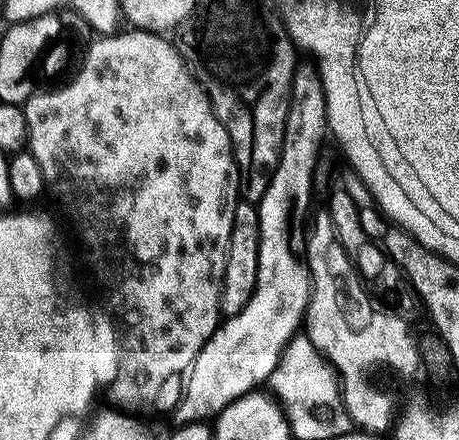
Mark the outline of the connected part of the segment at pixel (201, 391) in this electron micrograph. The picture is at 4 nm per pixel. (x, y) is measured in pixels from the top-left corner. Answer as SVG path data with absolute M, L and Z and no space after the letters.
M304 64L297 65L296 75L292 81L292 97L288 107L288 119L284 122L284 143L280 149L280 159L272 173L270 184L266 188L266 192L262 196L262 200L258 204L260 212L260 247L258 248L258 280L256 281L256 291L254 296L250 296L250 304L246 304L246 308L242 308L242 312L238 312L233 318L224 318L220 325L216 327L216 331L210 336L210 340L198 352L198 356L192 361L191 366L186 371L186 381L182 386L182 393L180 401L177 403L175 409L171 411L170 417L176 421L176 424L187 424L189 422L202 422L205 420L215 419L216 415L221 414L225 408L229 406L234 400L238 400L243 394L253 393L257 388L269 381L274 372L274 368L280 363L280 357L291 338L296 337L298 331L301 329L302 323L306 318L306 311L308 309L308 295L310 293L310 275L308 273L307 265L301 261L302 255L306 250L306 218L304 222L304 213L308 210L308 201L312 198L314 192L314 185L312 177L315 174L316 161L319 158L321 147L325 145L324 134L326 138L326 131L328 130L328 113L326 112L326 100L324 99L324 89L320 84L320 75L315 65Z

